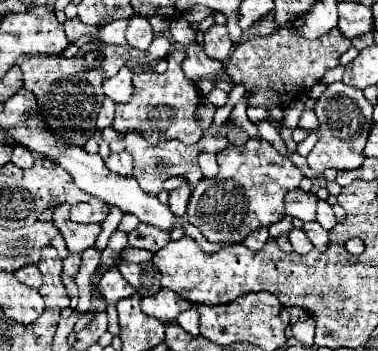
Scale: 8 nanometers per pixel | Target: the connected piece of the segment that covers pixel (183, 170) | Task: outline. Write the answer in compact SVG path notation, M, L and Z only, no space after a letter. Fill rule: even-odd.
M224 125L220 127L218 133L210 133L212 129L206 129L206 133L202 135L200 143L194 143L194 145L186 145L178 139L162 139L160 143L152 145L148 143L148 139L144 139L142 135L136 135L136 133L126 133L122 137L122 141L126 143L126 151L130 153L134 160L134 167L132 176L138 181L140 188L148 195L158 195L164 187L164 181L170 179L170 177L176 177L176 175L184 175L190 183L198 183L202 179L202 173L200 173L200 167L198 167L198 155L202 151L222 151L226 149L228 145L228 139L226 139L226 131L224 131Z

